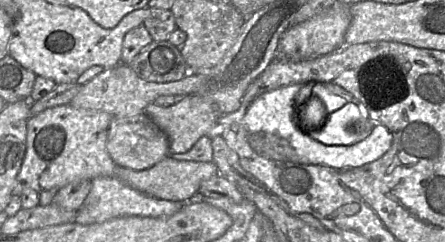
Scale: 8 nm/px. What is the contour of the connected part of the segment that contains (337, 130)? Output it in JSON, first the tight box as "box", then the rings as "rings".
{"box":[296,100,374,145],"rings":[[[358,100],[346,103],[343,107],[328,114],[325,122],[325,127],[320,132],[315,132],[308,129],[307,124],[302,124],[304,120],[304,105],[299,107],[299,114],[296,110],[296,118],[299,120],[300,128],[309,137],[312,137],[325,145],[353,145],[365,139],[374,127],[374,122],[370,119],[369,113],[365,105]]]}

